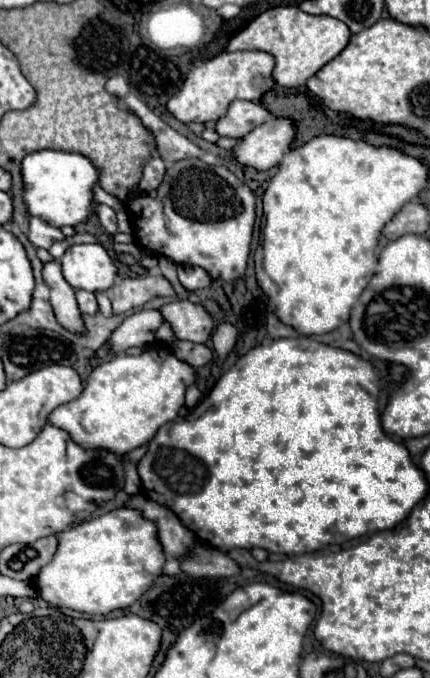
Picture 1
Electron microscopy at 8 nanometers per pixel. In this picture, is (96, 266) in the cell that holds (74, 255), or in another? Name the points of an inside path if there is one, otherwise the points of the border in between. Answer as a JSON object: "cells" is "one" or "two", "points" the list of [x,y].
{"cells":"one","points":[[84,266]]}

